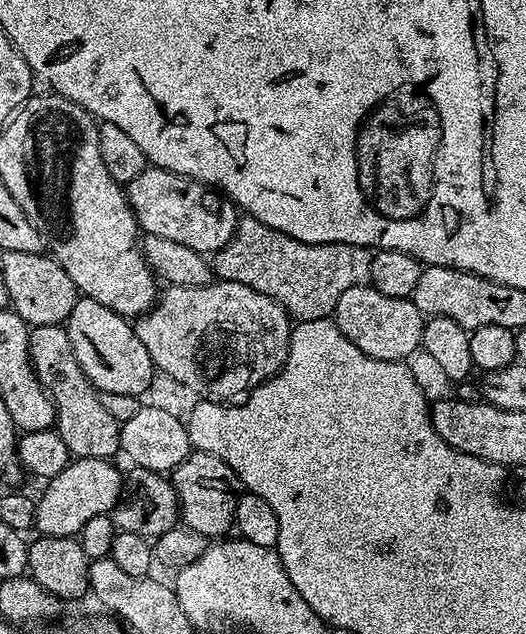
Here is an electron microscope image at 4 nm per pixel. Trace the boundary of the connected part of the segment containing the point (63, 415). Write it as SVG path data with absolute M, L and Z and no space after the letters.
M64 324L34 325L29 331L29 358L39 383L45 388L57 412L55 428L74 457L108 461L121 453L121 426L99 403L99 390L87 378L71 347Z

